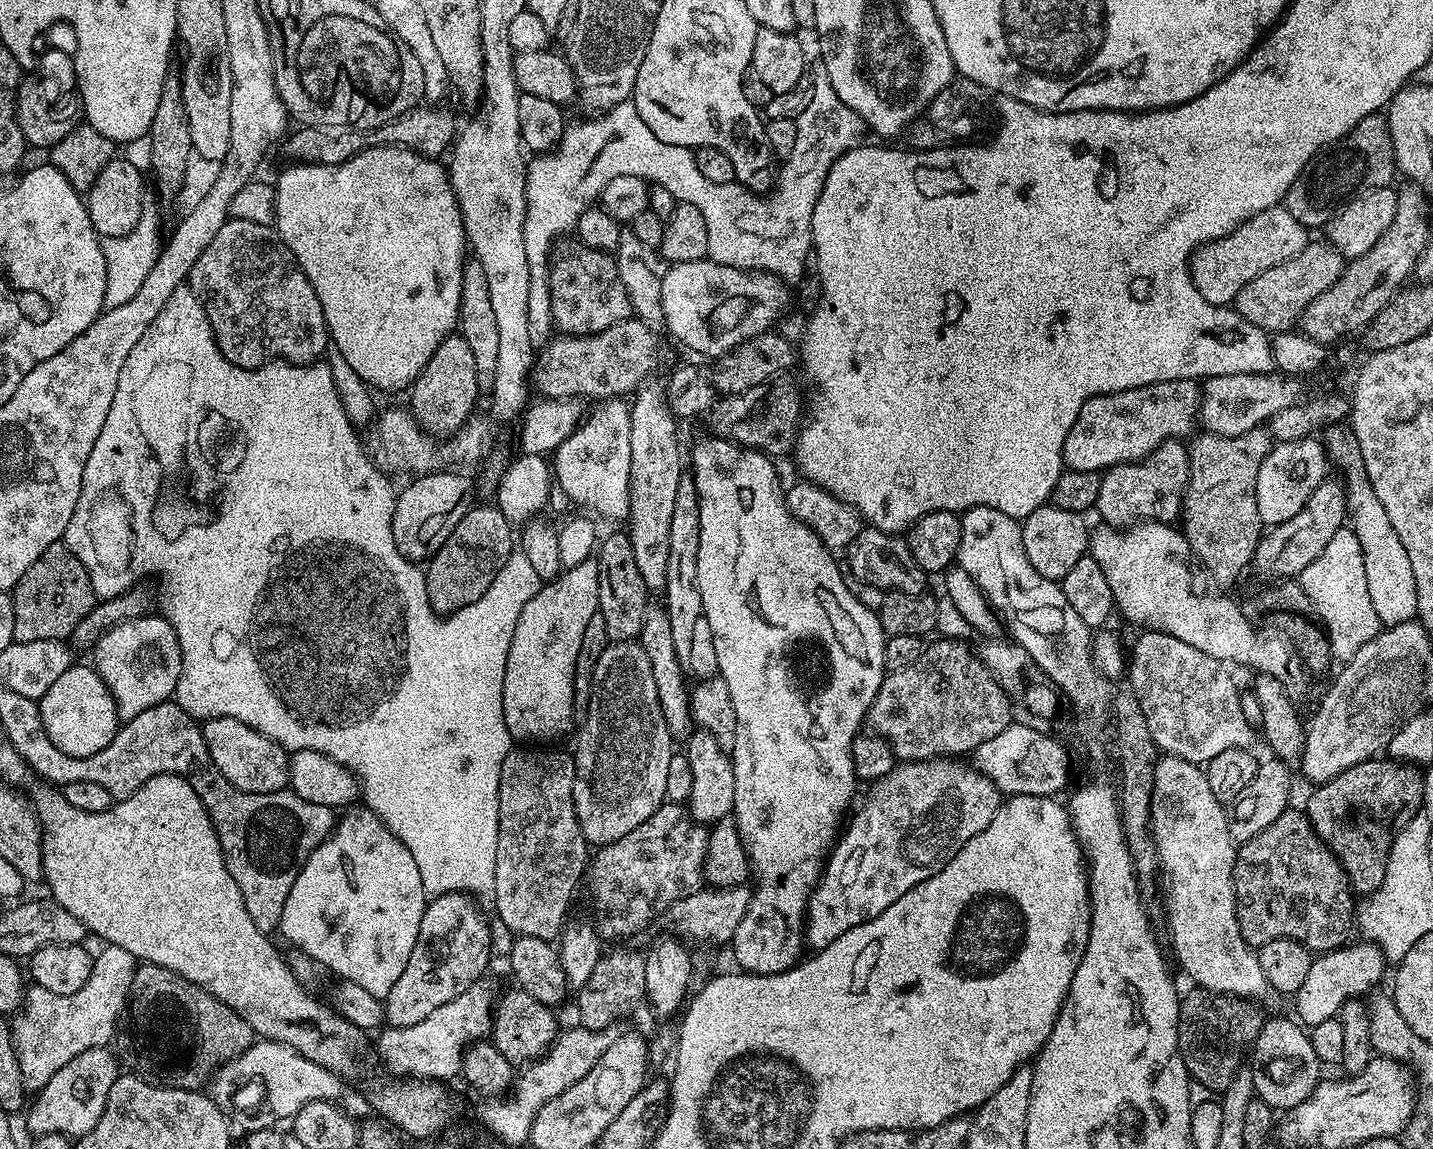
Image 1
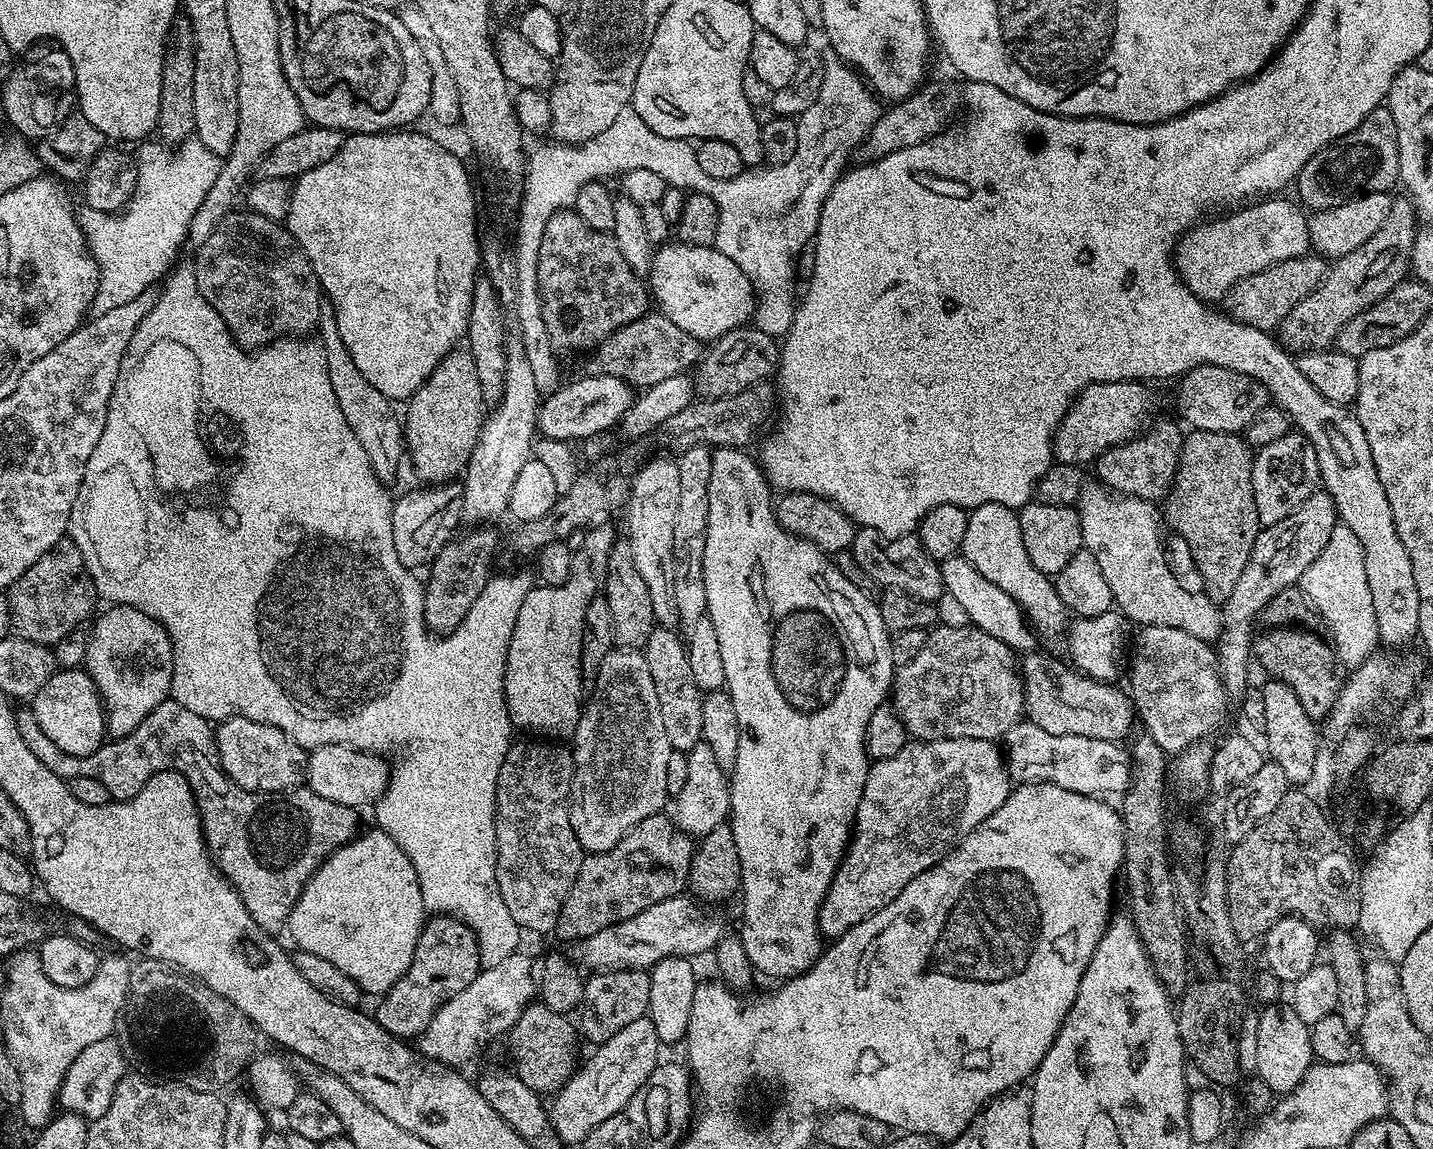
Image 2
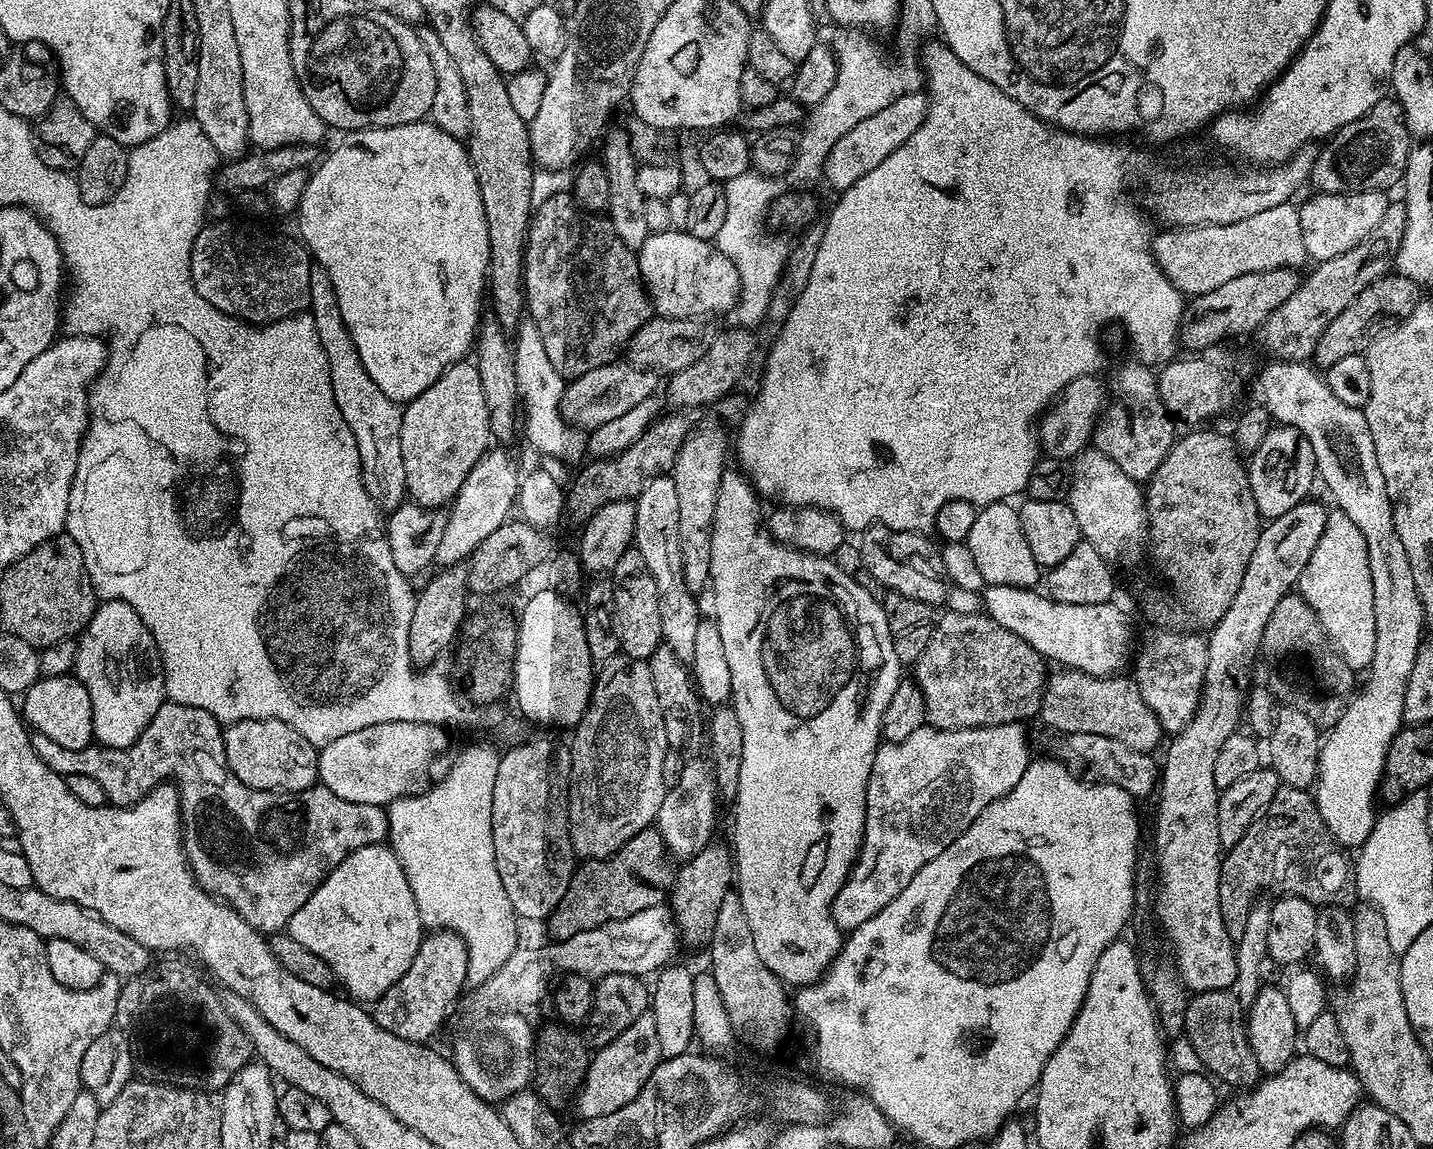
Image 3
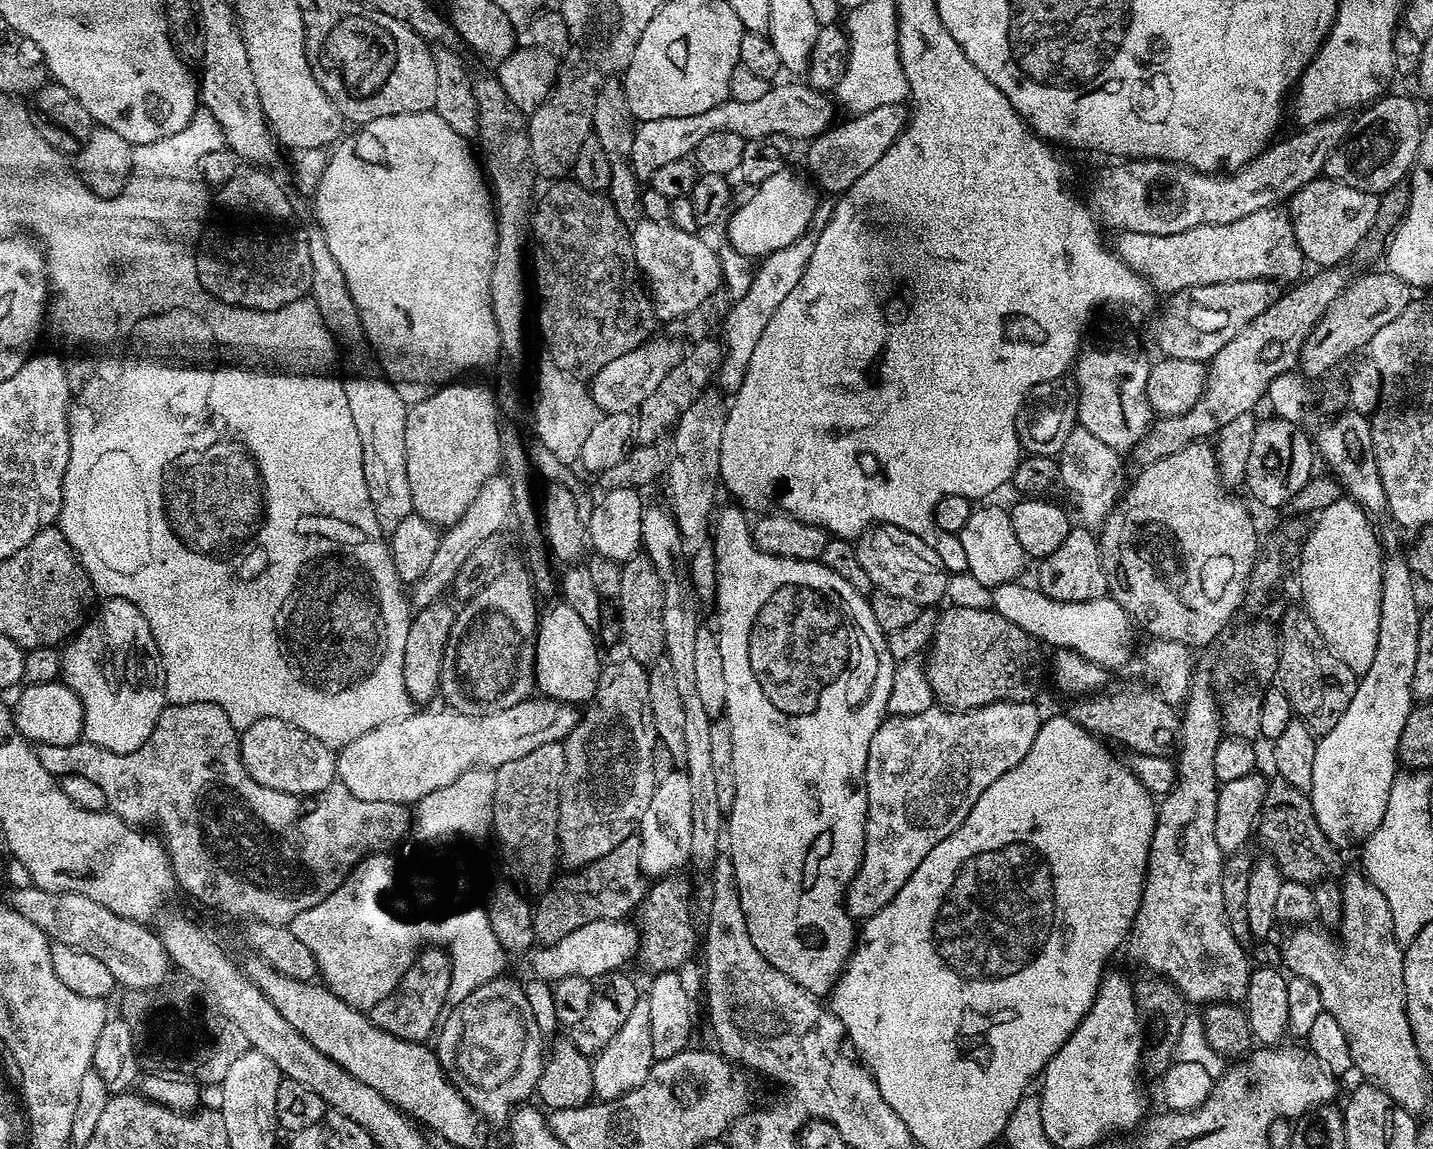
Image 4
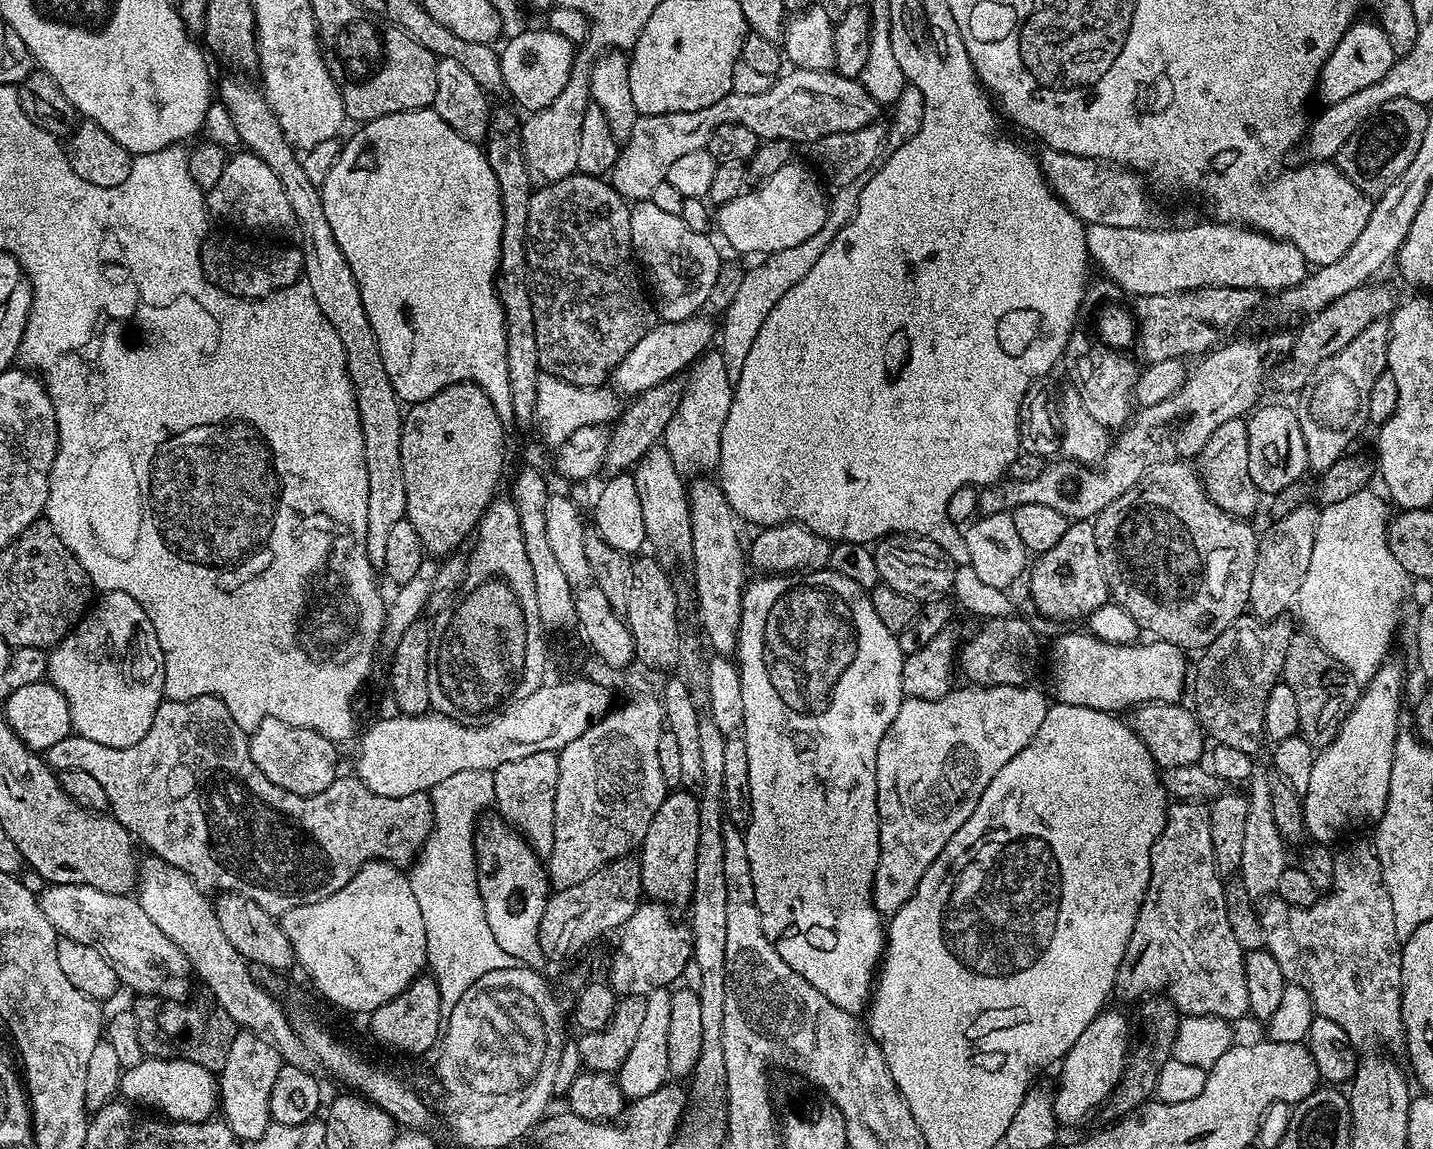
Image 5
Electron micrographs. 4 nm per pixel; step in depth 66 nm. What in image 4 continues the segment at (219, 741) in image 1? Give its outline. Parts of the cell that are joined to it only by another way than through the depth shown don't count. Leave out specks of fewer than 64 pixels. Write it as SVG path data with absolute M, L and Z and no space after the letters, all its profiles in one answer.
M262 718L249 728L239 733L240 760L246 766L246 774L254 778L262 786L270 786L270 790L282 790L295 796L313 796L315 792L326 790L336 780L336 762L333 749L323 744L314 734L306 734L306 730L298 730L290 722L282 722L274 718Z

